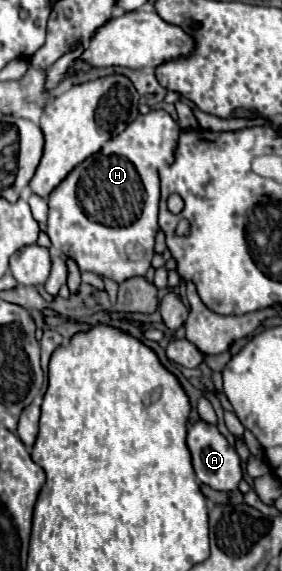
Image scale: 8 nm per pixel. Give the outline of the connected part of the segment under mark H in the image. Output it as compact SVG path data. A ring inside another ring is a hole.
M150 110L138 116L126 126L116 138L108 140L100 152L88 156L80 166L76 166L62 184L48 196L48 230L52 246L66 256L70 256L80 270L94 272L98 276L112 278L114 282L124 282L134 276L144 276L150 268L154 256L154 236L158 232L158 200L160 200L160 180L158 166L170 164L174 160L174 148L180 134L178 122L170 118L164 110Z

